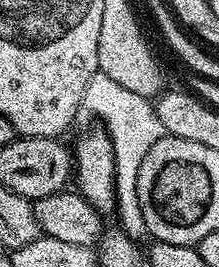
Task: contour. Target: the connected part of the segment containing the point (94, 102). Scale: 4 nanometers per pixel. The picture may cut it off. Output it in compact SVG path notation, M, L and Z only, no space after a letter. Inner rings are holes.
M97 73L86 85L86 93L82 104L85 112L97 115L104 124L103 130L107 132L114 147L114 161L116 162L116 207L120 211L119 226L129 235L136 237L146 232L146 217L142 217L142 209L138 205L138 171L142 169L142 159L150 153L150 145L165 135L162 121L158 121L153 100L138 97L138 93L130 93L118 85L118 81Z

